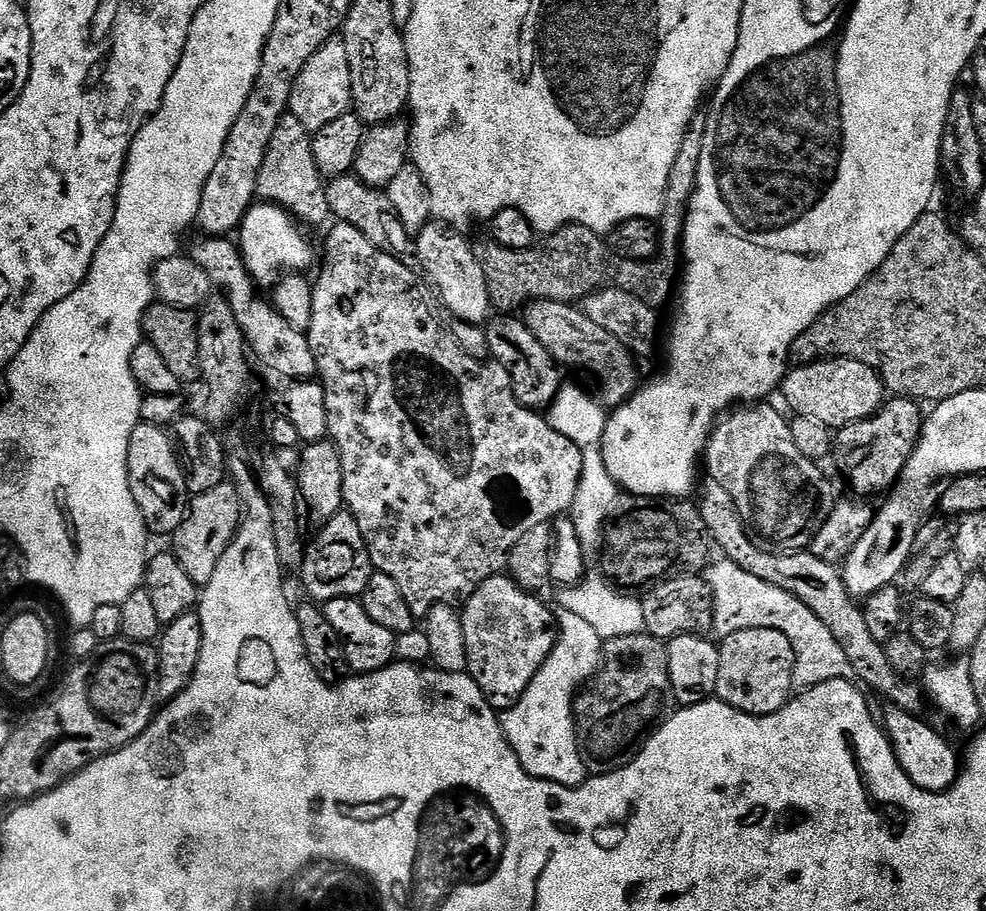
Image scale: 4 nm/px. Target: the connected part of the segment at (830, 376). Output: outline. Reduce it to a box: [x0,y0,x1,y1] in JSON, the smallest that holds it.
[782,358,886,430]

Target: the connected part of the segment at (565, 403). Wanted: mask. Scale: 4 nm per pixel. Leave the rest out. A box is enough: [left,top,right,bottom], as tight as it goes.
[546,387,618,542]

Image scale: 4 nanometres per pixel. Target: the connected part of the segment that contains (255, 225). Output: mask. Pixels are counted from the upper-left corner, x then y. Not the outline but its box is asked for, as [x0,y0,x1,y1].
[238,202,312,285]

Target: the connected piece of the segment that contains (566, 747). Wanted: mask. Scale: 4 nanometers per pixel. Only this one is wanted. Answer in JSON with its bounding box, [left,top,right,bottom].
[500,608,604,788]

